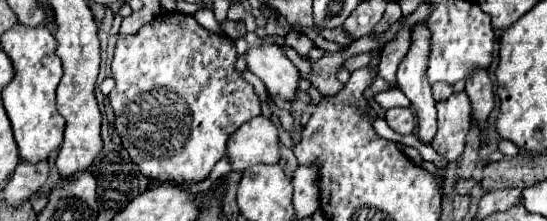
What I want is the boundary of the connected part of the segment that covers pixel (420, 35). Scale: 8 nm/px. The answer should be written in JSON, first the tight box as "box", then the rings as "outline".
{"box":[396,24,436,144],"outline":[[[418,24],[412,30],[412,46],[406,58],[400,62],[396,80],[398,88],[408,96],[418,116],[418,140],[422,144],[432,144],[436,136],[436,108],[430,92],[430,84],[426,80],[426,60],[428,60],[428,28],[426,24]]]}

